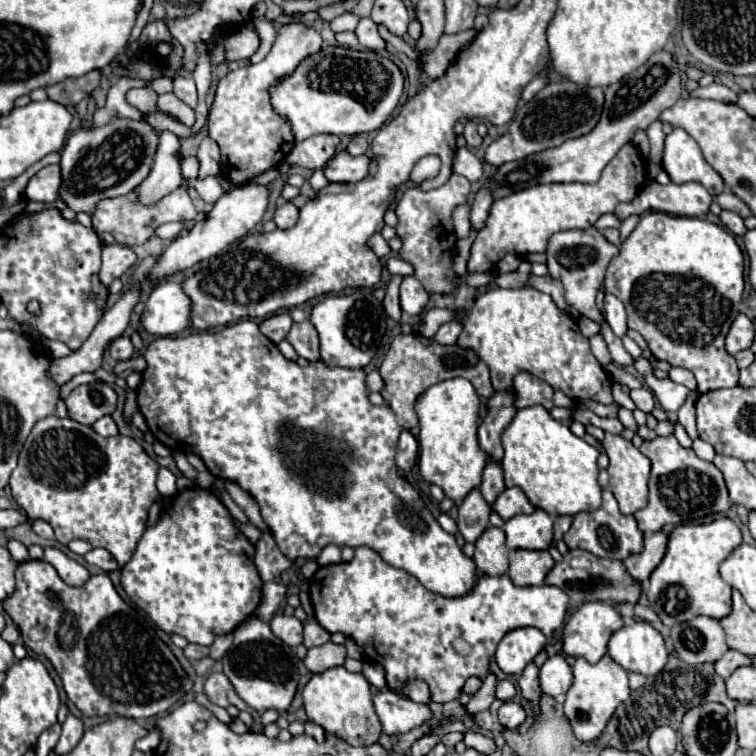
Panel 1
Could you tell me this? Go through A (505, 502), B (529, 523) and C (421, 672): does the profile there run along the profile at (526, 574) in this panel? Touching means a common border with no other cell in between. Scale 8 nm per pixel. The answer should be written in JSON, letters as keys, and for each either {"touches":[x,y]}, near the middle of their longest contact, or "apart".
{"A":"apart","B":{"touches":[528,549]},"C":{"touches":[521,586]}}

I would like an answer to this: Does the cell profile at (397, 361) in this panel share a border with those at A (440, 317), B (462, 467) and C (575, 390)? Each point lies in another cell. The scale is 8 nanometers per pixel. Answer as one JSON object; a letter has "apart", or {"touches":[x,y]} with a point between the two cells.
{"A":{"touches":[422,337]},"B":{"touches":[438,382]},"C":{"touches":[481,360]}}

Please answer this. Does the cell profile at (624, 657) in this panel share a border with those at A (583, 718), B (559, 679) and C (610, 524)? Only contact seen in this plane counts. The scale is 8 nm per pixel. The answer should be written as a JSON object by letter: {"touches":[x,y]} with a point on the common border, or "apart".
{"A":{"touches":[617,663]},"B":"apart","C":"apart"}

